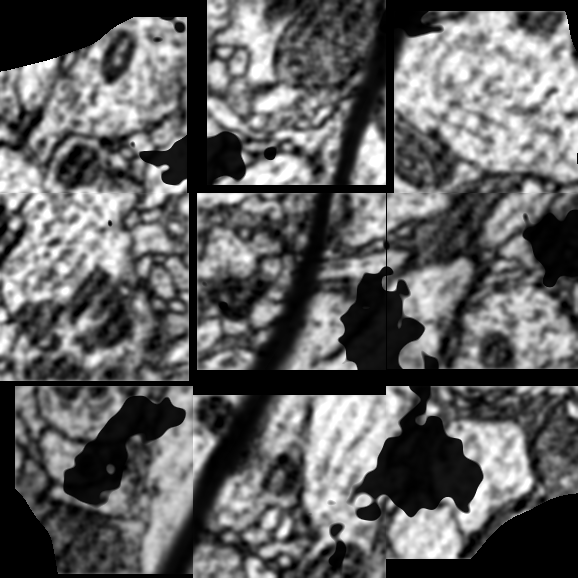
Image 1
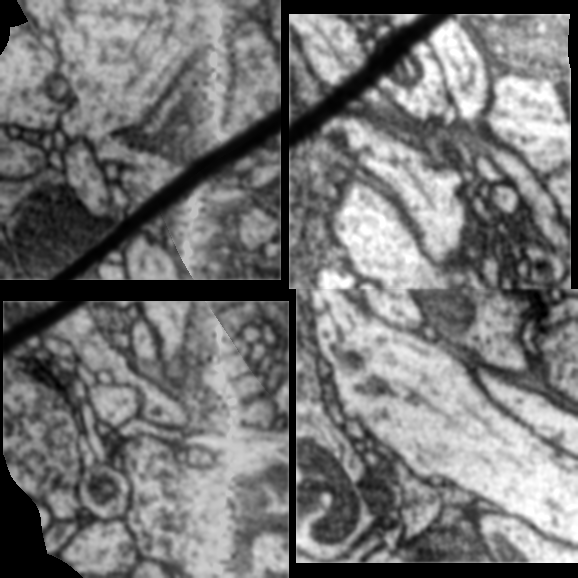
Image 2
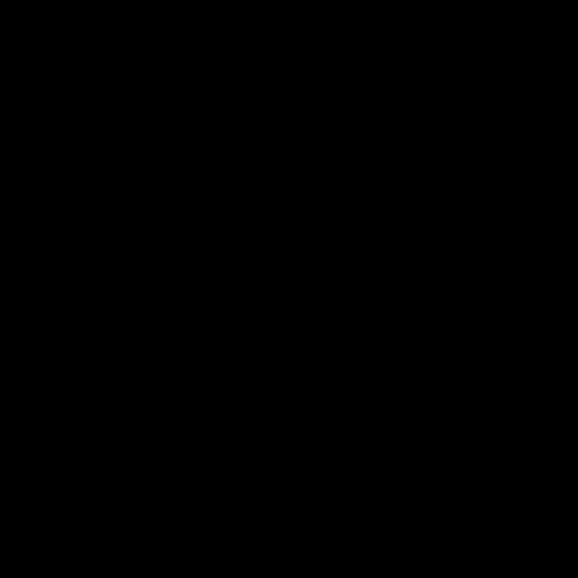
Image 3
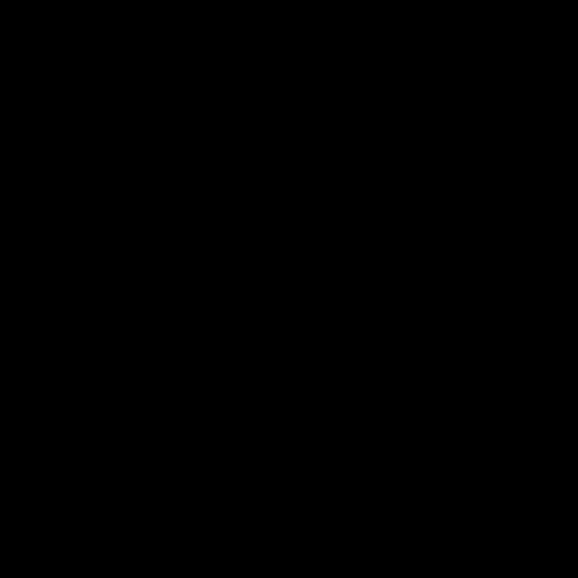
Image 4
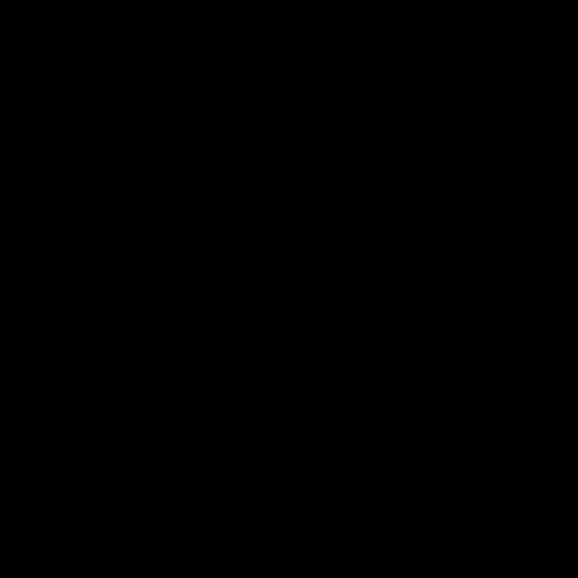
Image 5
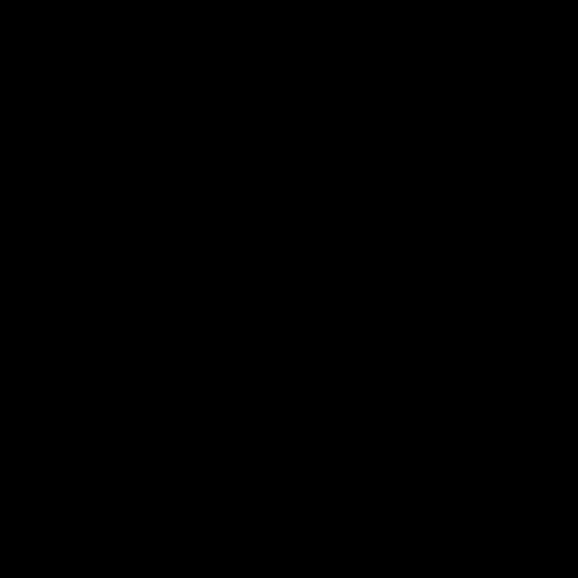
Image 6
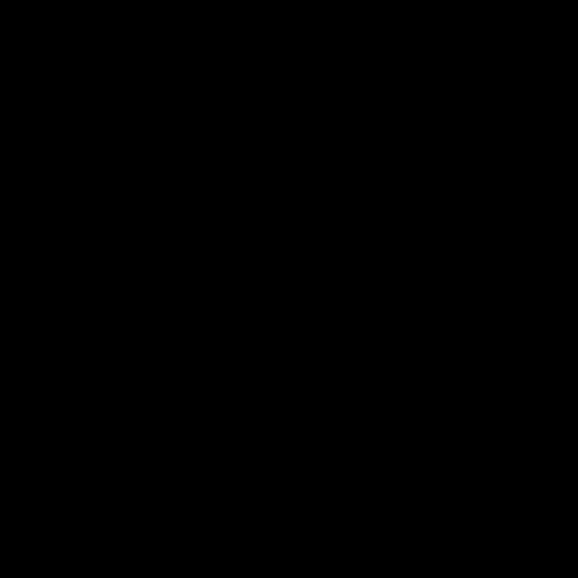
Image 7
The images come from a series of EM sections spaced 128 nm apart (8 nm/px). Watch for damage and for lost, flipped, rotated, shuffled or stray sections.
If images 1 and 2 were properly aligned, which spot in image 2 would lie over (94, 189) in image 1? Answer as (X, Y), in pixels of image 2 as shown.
(117, 481)

